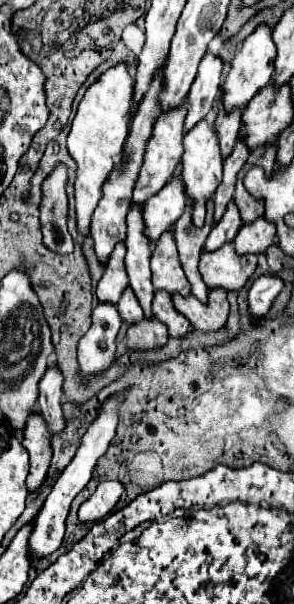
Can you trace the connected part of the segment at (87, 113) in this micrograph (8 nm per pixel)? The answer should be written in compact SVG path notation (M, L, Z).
M126 60L118 62L116 66L108 68L84 94L82 102L78 104L78 112L72 120L72 128L68 134L68 152L78 164L76 176L76 220L80 236L90 232L90 216L102 196L102 182L106 174L118 162L118 154L122 154L122 146L130 132L132 120L132 104L134 104L134 68Z

